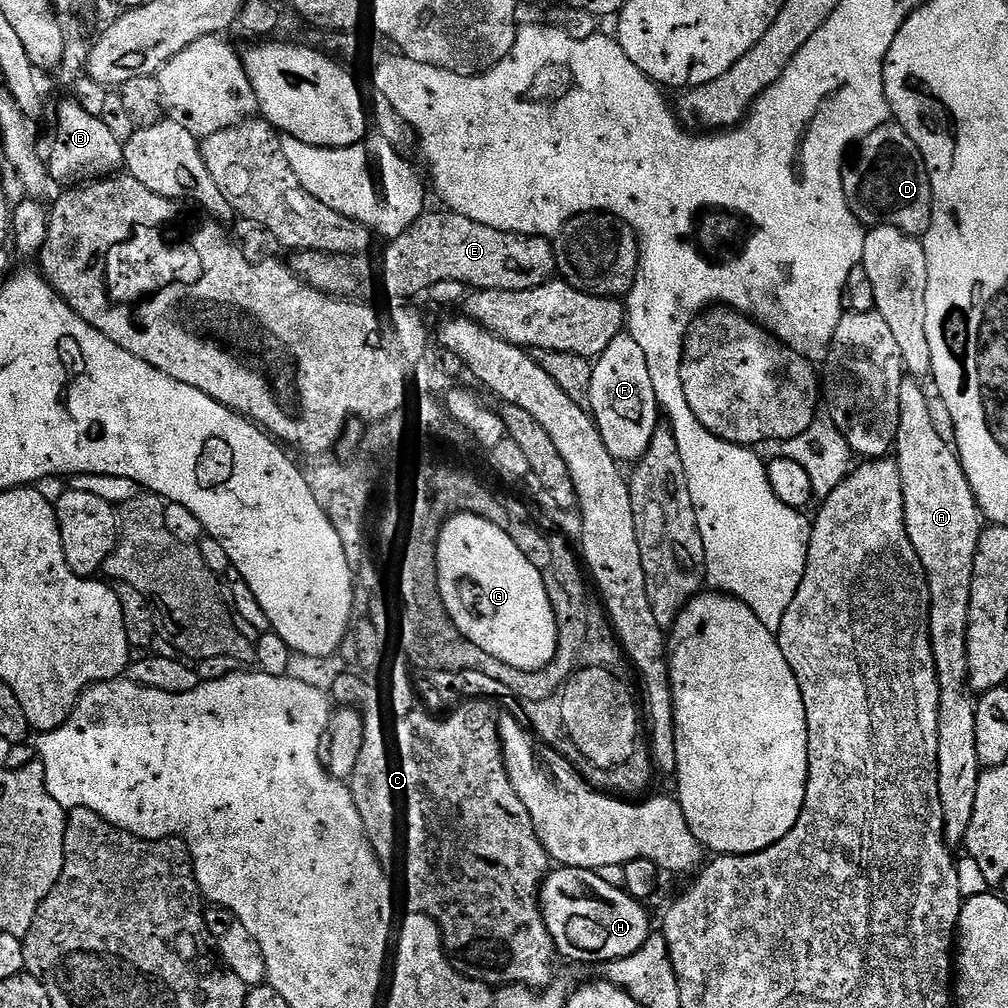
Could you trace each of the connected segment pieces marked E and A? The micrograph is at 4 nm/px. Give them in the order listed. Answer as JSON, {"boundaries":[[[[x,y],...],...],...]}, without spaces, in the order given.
{"boundaries":[[[[425,211],[401,236],[393,236],[385,243],[388,245],[380,260],[380,280],[390,295],[424,296],[438,282],[462,282],[472,290],[530,290],[548,283],[557,275],[556,248],[549,237],[494,230],[494,226],[482,226],[482,222],[474,222],[460,212],[443,211]]],[[[905,379],[902,390],[900,391],[900,429],[896,435],[896,443],[894,445],[894,456],[900,466],[902,474],[902,482],[904,486],[904,509],[906,510],[906,522],[908,533],[910,534],[910,542],[914,546],[914,550],[918,554],[918,558],[922,562],[922,566],[928,575],[928,585],[932,591],[932,618],[928,623],[928,629],[932,631],[932,653],[936,662],[936,673],[939,674],[940,682],[940,725],[938,726],[938,794],[942,794],[942,814],[944,815],[944,836],[948,839],[949,848],[959,849],[960,844],[963,845],[968,839],[968,831],[970,830],[970,822],[974,818],[974,802],[978,799],[978,782],[982,765],[978,758],[978,722],[976,721],[976,701],[968,683],[968,607],[970,606],[970,594],[972,593],[972,579],[974,578],[974,558],[978,550],[978,542],[982,531],[982,509],[980,503],[976,501],[976,495],[972,489],[972,484],[968,480],[968,475],[964,469],[964,463],[960,461],[959,451],[954,447],[953,441],[943,436],[945,433],[937,424],[933,405],[929,402],[928,396],[924,393],[924,388],[919,379]]]]}

